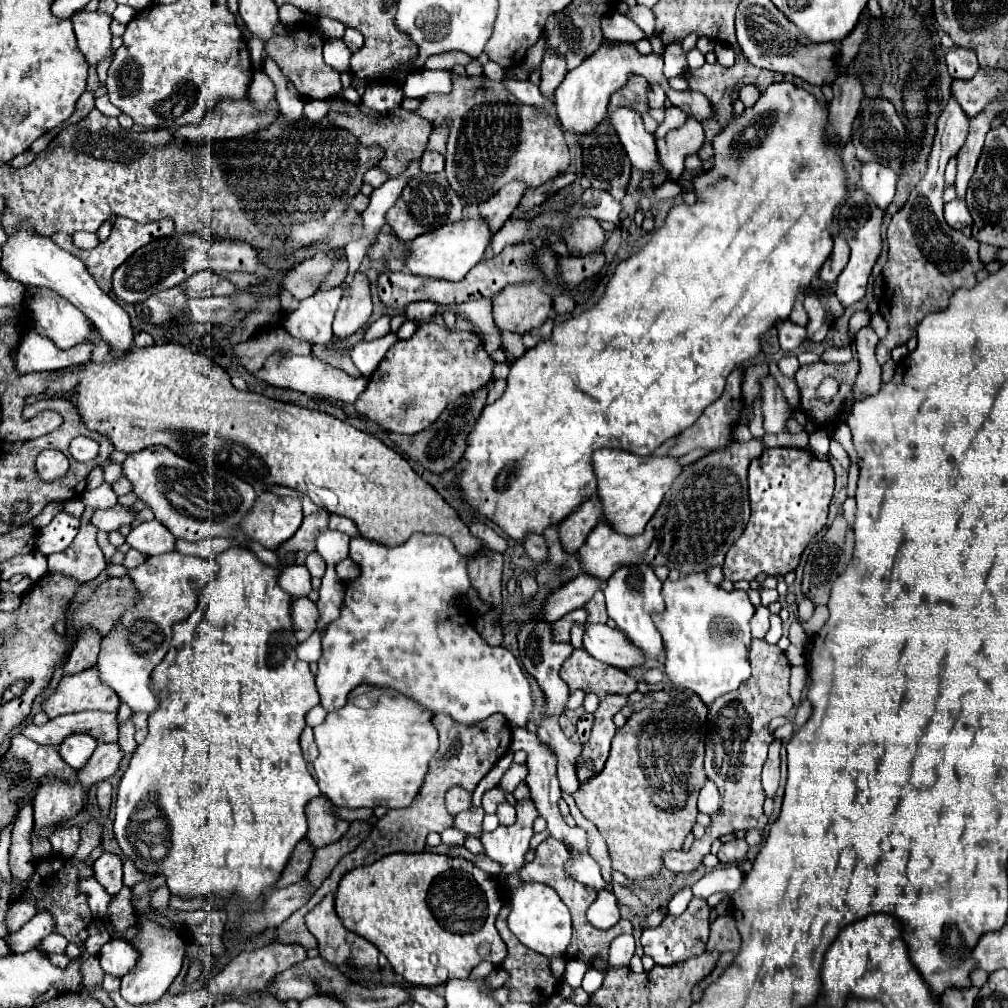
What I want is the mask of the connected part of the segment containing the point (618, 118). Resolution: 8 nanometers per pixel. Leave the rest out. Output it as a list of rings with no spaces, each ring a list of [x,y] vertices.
[[[616,107],[608,121],[630,157],[632,167],[650,171],[654,175],[654,185],[660,185],[664,181],[664,173],[656,169],[656,139],[644,129],[640,113],[632,107]]]

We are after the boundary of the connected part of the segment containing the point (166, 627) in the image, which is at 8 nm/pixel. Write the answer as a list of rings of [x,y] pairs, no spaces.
[[[178,551],[150,557],[148,563],[130,571],[130,579],[140,591],[142,601],[128,609],[124,619],[116,629],[112,629],[104,641],[98,655],[100,679],[116,691],[116,695],[130,705],[132,711],[152,713],[160,699],[152,691],[152,671],[166,657],[172,639],[172,625],[186,621],[196,609],[198,591],[210,583],[218,565],[210,559],[182,555]]]

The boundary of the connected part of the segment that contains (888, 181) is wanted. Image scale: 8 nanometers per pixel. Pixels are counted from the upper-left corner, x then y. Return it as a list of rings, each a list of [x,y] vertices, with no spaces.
[[[876,163],[862,165],[860,173],[862,173],[862,189],[864,189],[864,193],[874,199],[878,209],[886,209],[894,199],[898,175],[892,169],[876,165]]]

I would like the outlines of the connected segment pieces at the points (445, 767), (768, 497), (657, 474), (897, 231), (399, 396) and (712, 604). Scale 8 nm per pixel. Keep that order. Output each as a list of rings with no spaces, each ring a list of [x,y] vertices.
[[[436,715],[432,719],[436,731],[440,733],[440,751],[436,753],[436,757],[432,759],[430,765],[430,773],[426,777],[426,785],[420,791],[420,797],[416,797],[412,807],[406,809],[390,809],[382,819],[378,819],[378,823],[372,827],[370,837],[360,843],[352,853],[348,853],[328,875],[328,879],[320,885],[320,889],[316,889],[316,893],[312,895],[312,899],[308,901],[308,905],[304,905],[298,913],[294,913],[290,919],[283,922],[276,930],[274,939],[281,944],[300,944],[305,949],[313,949],[317,947],[317,941],[308,931],[304,917],[310,909],[314,909],[314,905],[318,905],[330,891],[338,889],[340,879],[362,865],[372,865],[374,861],[378,861],[380,857],[386,857],[390,853],[420,853],[426,847],[426,835],[436,831],[442,833],[444,829],[452,827],[452,815],[448,815],[448,811],[444,809],[444,793],[452,787],[452,785],[464,785],[464,789],[474,791],[474,787],[478,785],[478,781],[496,765],[496,761],[510,751],[510,741],[512,741],[512,727],[508,725],[508,721],[504,721],[504,717],[496,715],[496,717],[488,717],[488,721],[484,721],[482,725],[460,725],[458,721],[452,721],[450,717],[444,715]]]
[[[766,449],[766,453],[762,453],[758,459],[750,463],[748,487],[750,487],[752,515],[742,537],[726,553],[726,561],[722,565],[724,579],[732,583],[742,579],[754,581],[758,575],[778,577],[798,567],[804,547],[826,525],[828,505],[834,493],[834,469],[828,461],[820,461],[802,449]]]
[[[600,449],[592,457],[596,479],[598,479],[598,497],[604,505],[604,519],[614,525],[616,531],[624,535],[640,535],[652,515],[658,511],[664,495],[670,491],[674,481],[680,477],[684,465],[680,457],[672,455],[648,455],[640,457],[624,449]]]
[[[950,97],[938,119],[938,135],[928,157],[928,169],[920,183],[910,191],[906,205],[898,213],[894,213],[888,225],[888,259],[882,267],[884,293],[880,295],[878,303],[878,313],[888,323],[888,335],[876,347],[876,357],[880,365],[890,359],[894,347],[904,345],[910,337],[916,335],[916,325],[924,319],[924,315],[944,309],[956,289],[974,287],[976,273],[982,269],[976,239],[964,237],[958,231],[950,231],[942,213],[944,169],[948,159],[952,159],[960,145],[964,145],[970,127],[968,121],[970,119],[962,111],[960,103]]]
[[[422,323],[410,339],[406,339],[406,341],[398,339],[388,349],[388,353],[380,361],[378,369],[370,377],[368,387],[354,401],[354,405],[356,405],[360,415],[372,419],[382,429],[388,429],[388,431],[394,431],[394,433],[414,435],[414,433],[428,429],[440,417],[440,413],[446,409],[446,405],[456,401],[460,395],[476,391],[482,385],[490,383],[492,381],[492,367],[494,367],[494,361],[484,351],[482,341],[476,333],[458,331],[458,329],[448,331],[446,327],[440,327],[436,323]]]
[[[692,573],[678,581],[664,581],[662,597],[666,601],[666,611],[662,613],[662,617],[654,617],[654,621],[656,621],[658,631],[662,633],[664,647],[666,647],[666,675],[670,677],[670,681],[676,685],[678,691],[696,693],[710,707],[716,697],[736,691],[744,681],[750,679],[748,621],[752,619],[754,611],[752,611],[752,603],[746,591],[728,593],[716,585],[710,585],[704,573]]]

